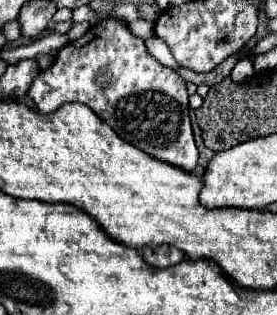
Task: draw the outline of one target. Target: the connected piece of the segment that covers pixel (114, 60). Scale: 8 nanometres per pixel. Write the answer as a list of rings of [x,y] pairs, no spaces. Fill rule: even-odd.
[[[108,17],[100,21],[98,25],[90,27],[88,33],[66,47],[62,47],[52,65],[38,73],[38,77],[32,81],[28,89],[28,97],[34,101],[38,113],[54,113],[64,103],[84,103],[90,107],[104,123],[108,123],[124,141],[136,145],[144,153],[162,159],[170,165],[176,165],[184,171],[194,171],[198,161],[198,149],[194,143],[194,133],[190,127],[190,107],[188,107],[188,93],[186,93],[186,81],[172,69],[160,65],[146,49],[144,39],[136,37],[130,27],[114,17]],[[104,71],[110,75],[110,85],[100,87],[96,83],[96,75]]]

